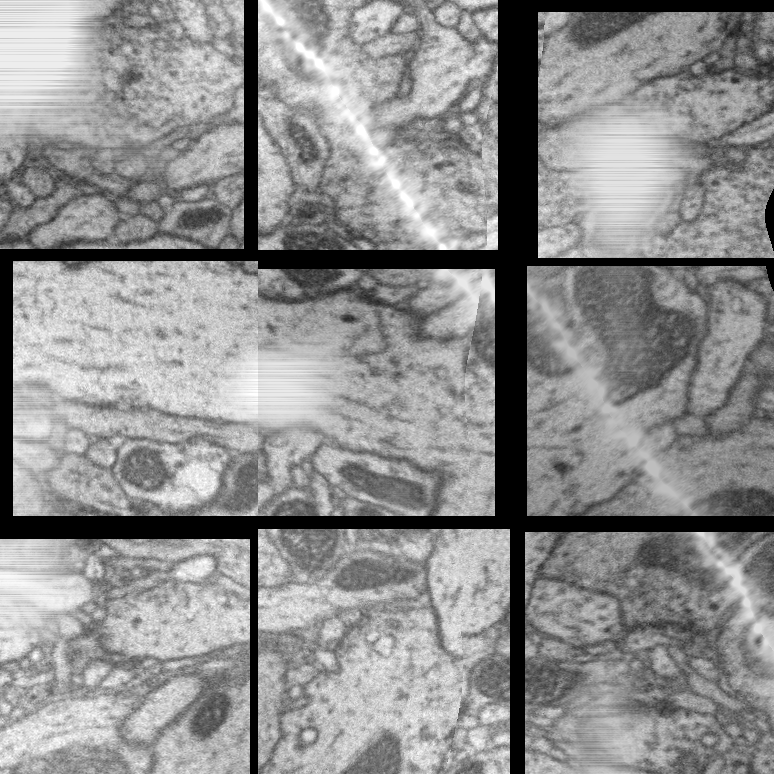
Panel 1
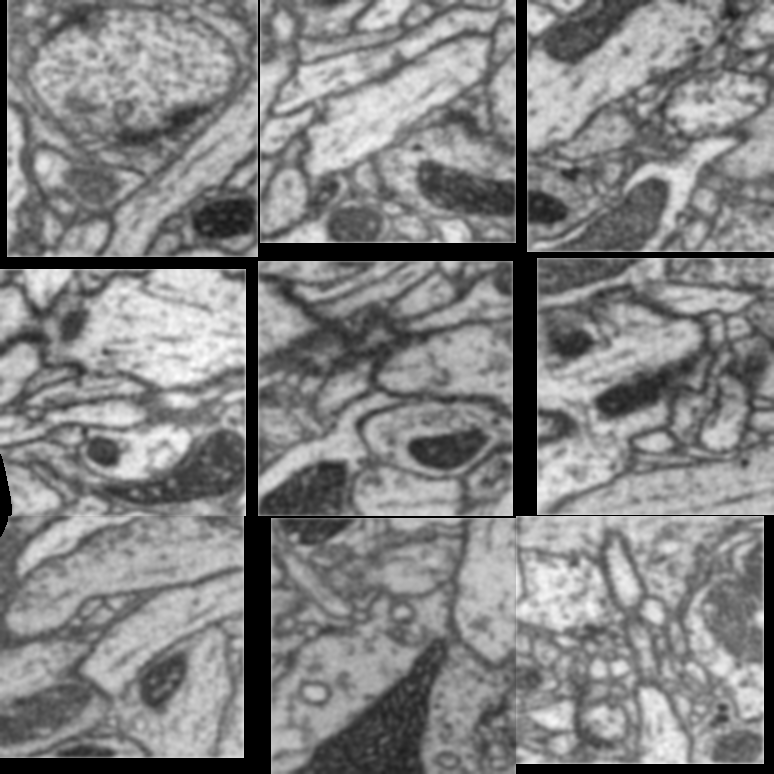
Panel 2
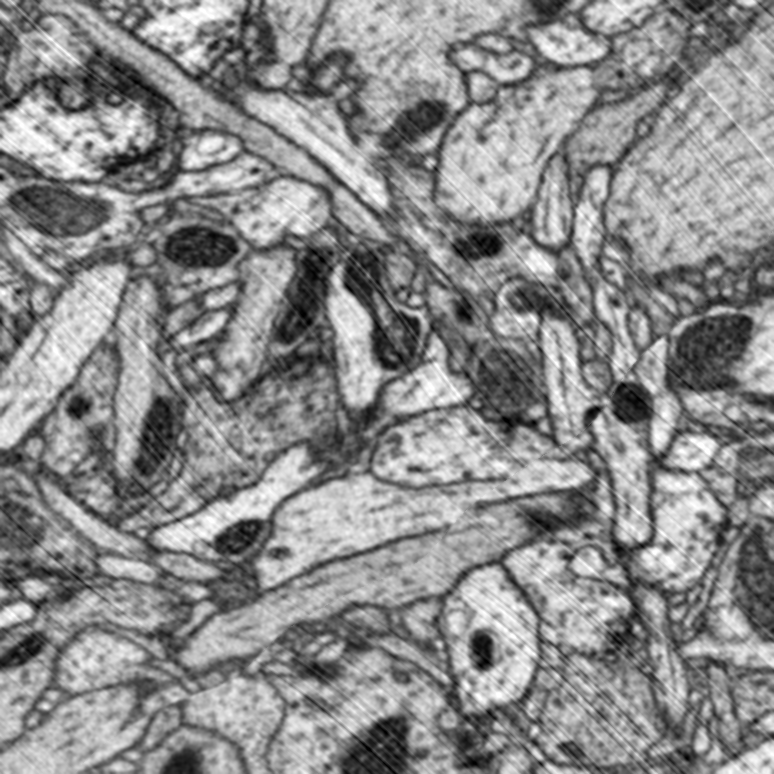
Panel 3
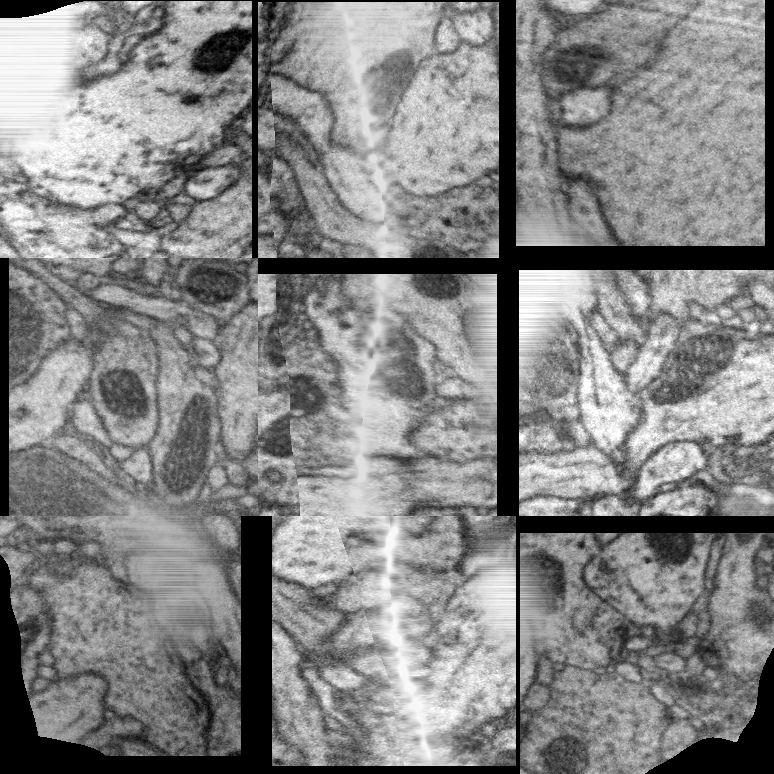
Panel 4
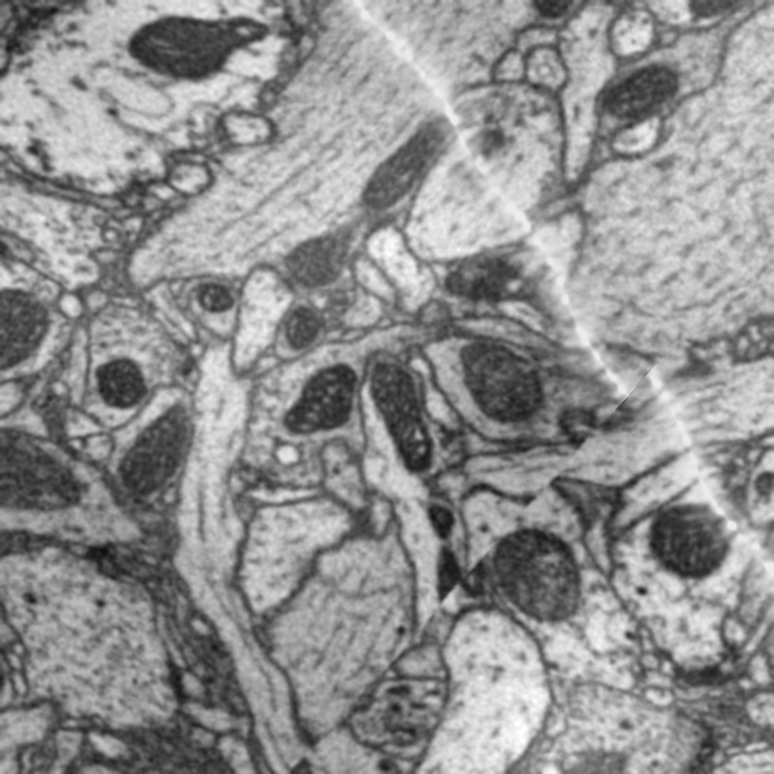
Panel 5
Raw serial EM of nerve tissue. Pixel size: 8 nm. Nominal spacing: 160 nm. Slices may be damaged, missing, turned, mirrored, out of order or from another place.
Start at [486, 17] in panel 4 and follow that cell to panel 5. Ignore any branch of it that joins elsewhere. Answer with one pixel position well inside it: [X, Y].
[544, 66]

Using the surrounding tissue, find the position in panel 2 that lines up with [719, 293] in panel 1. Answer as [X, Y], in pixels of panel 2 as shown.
[751, 314]

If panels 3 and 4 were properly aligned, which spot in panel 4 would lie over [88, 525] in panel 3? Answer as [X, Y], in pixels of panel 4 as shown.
[137, 498]

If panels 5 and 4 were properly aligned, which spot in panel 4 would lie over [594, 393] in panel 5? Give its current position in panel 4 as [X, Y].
[607, 374]

